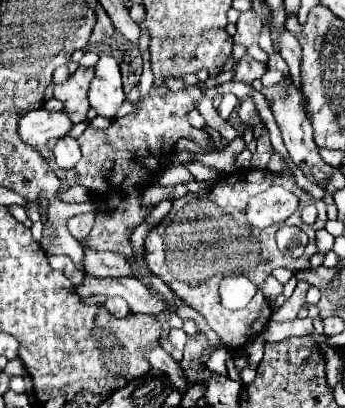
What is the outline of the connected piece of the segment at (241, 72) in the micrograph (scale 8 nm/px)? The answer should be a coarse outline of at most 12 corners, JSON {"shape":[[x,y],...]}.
{"shape":[[245,53],[237,65],[233,81],[251,85],[265,75],[267,67]]}

